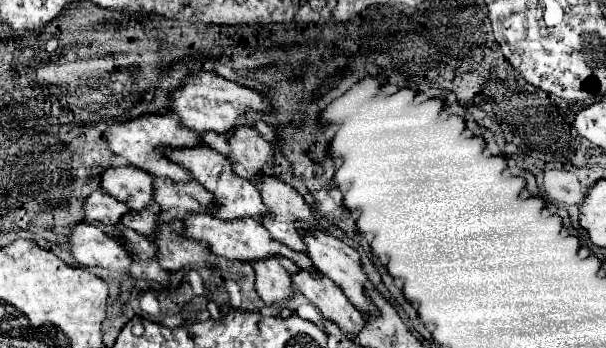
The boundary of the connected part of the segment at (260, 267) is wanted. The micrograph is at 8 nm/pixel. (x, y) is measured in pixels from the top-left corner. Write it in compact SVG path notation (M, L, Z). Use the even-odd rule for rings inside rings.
M271 257L253 263L253 269L257 275L257 295L263 299L265 305L275 305L293 299L295 289L291 283L291 275L295 275L299 269L295 263L291 263L289 259Z

